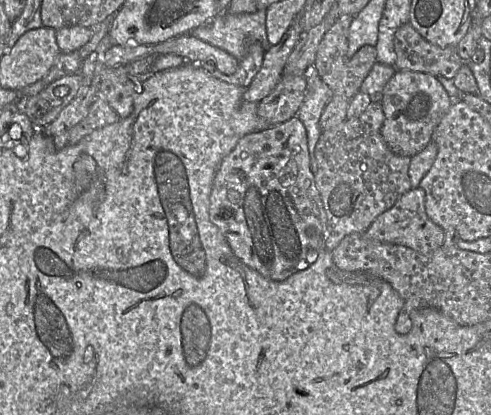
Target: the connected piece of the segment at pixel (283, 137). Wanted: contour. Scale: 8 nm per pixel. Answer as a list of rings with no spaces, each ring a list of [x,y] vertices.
[[[296,116],[278,123],[265,130],[247,134],[239,139],[234,149],[222,160],[213,180],[210,194],[209,217],[225,236],[235,256],[248,267],[256,270],[262,276],[274,280],[284,281],[295,273],[299,262],[302,262],[300,271],[307,269],[318,255],[325,250],[327,215],[319,190],[315,183],[315,176],[311,170],[310,156],[307,143],[307,132],[303,122]]]

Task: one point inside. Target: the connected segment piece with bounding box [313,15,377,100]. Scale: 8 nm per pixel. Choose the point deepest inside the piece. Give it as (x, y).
(344, 76)

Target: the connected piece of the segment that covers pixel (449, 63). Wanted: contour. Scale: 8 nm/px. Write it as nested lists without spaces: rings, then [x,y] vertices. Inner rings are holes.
[[[402,25],[395,33],[394,49],[396,52],[395,68],[444,76],[453,79],[464,60],[456,47],[441,48],[425,38],[411,25]]]

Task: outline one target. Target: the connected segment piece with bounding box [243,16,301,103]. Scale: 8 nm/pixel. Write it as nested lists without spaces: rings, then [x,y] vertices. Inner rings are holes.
[[[297,16],[279,43],[269,46],[265,51],[259,72],[243,92],[244,100],[259,103],[275,88],[283,75],[288,56],[299,41],[300,34],[299,16]]]

